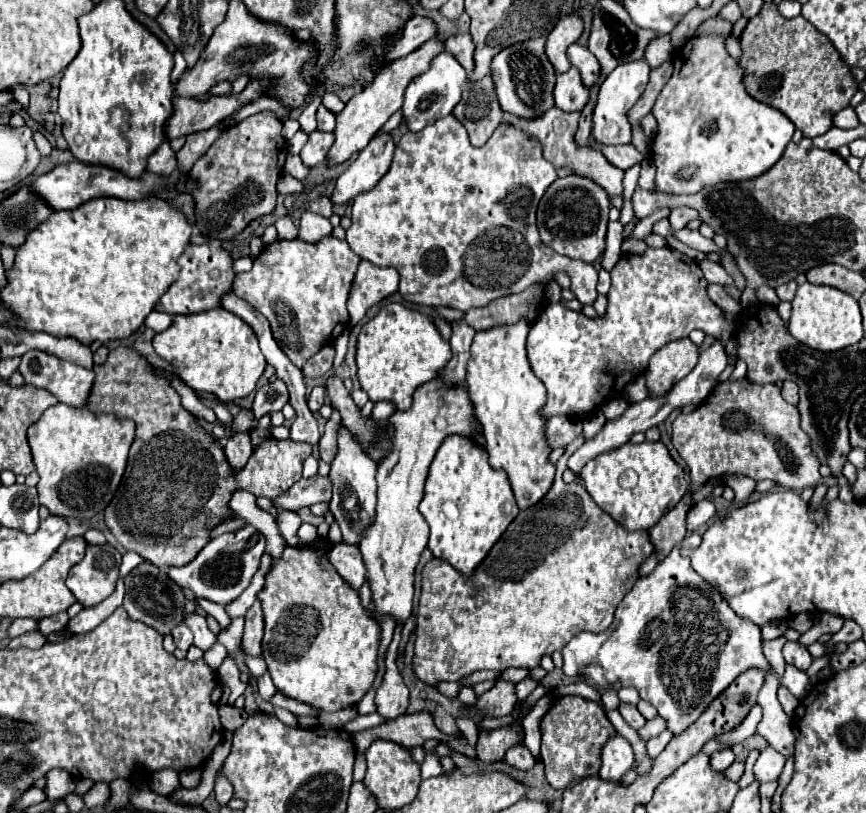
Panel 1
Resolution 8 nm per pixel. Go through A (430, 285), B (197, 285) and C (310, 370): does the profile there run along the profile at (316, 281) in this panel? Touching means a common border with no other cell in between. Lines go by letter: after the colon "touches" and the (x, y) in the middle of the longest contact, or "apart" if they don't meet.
A: touches (352, 249)
B: touches (233, 283)
C: touches (315, 354)

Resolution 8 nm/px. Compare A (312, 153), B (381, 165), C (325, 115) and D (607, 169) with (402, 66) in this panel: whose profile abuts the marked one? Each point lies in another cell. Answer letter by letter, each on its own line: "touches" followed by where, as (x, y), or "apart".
A: touches (333, 143)
B: touches (368, 143)
C: touches (335, 123)
D: apart

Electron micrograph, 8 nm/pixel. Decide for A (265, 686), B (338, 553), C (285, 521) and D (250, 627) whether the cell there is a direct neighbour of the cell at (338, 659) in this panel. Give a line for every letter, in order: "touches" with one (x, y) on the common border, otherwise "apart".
A: touches (273, 681)
B: touches (339, 573)
C: touches (295, 546)
D: touches (264, 625)

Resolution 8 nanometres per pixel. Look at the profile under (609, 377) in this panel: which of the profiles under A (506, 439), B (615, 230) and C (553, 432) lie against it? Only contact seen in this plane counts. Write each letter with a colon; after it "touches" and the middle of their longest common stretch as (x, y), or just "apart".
A: touches (535, 374)
B: touches (615, 262)
C: touches (565, 416)

